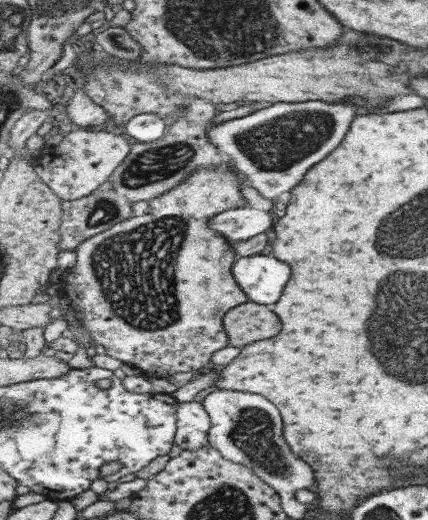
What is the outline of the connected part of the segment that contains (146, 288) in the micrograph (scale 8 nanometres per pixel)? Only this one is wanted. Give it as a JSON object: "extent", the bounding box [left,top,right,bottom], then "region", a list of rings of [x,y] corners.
{"extent":[58,159,250,377],"region":[[[230,159],[220,166],[198,170],[174,189],[149,200],[149,214],[132,216],[75,250],[76,265],[62,273],[58,295],[67,298],[70,308],[82,314],[81,325],[90,334],[91,350],[101,345],[113,358],[134,365],[148,376],[169,377],[177,372],[205,370],[213,364],[214,354],[230,345],[224,326],[226,314],[250,301],[234,277],[238,254],[233,243],[211,225],[216,214],[248,207],[239,188],[243,181],[246,182],[246,175]]]}

